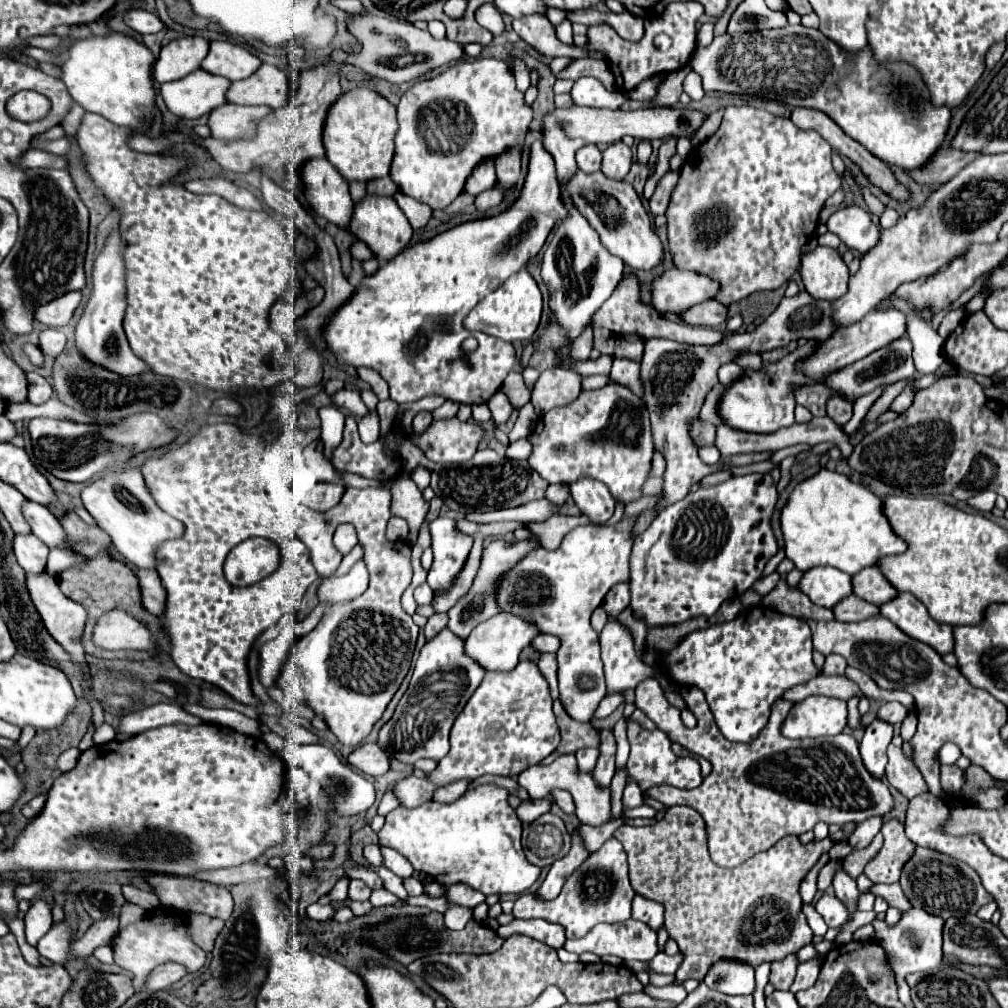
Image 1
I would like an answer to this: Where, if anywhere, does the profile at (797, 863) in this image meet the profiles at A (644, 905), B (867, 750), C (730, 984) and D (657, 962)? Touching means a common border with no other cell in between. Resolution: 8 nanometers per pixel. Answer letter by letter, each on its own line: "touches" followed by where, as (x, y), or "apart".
A: touches (655, 901)
B: apart
C: touches (727, 959)
D: touches (680, 963)

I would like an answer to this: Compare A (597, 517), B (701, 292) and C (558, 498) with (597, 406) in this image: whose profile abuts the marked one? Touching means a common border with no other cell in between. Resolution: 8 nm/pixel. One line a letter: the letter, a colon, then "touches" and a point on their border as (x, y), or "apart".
A: touches (597, 481)
B: apart
C: touches (558, 483)

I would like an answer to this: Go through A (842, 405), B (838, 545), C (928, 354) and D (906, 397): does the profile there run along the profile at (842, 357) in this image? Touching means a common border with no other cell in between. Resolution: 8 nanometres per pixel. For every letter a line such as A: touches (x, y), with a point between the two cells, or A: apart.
A: apart
B: apart
C: touches (904, 314)
D: apart

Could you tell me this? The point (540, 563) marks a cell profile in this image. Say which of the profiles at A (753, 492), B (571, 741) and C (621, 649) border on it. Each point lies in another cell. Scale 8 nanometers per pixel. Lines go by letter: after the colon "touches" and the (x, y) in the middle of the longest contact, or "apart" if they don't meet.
A: touches (629, 558)
B: touches (570, 715)
C: touches (602, 665)

